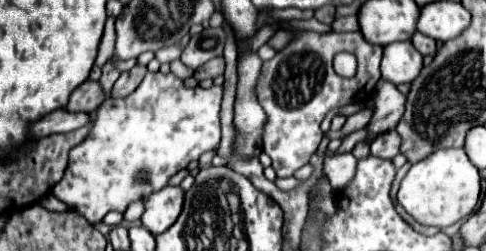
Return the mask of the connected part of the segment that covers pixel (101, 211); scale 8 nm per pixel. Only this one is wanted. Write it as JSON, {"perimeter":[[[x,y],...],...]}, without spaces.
{"perimeter":[[[146,73],[140,87],[124,97],[112,99],[108,97],[94,113],[94,127],[88,137],[70,151],[68,169],[58,185],[54,185],[52,193],[72,205],[80,215],[84,215],[92,225],[102,221],[108,211],[124,211],[126,205],[134,199],[144,199],[152,191],[158,191],[168,185],[168,179],[184,169],[190,161],[196,161],[202,153],[214,151],[220,143],[220,103],[222,103],[224,87],[214,85],[210,89],[202,89],[200,85],[194,89],[184,87],[184,83],[172,73]]]}

